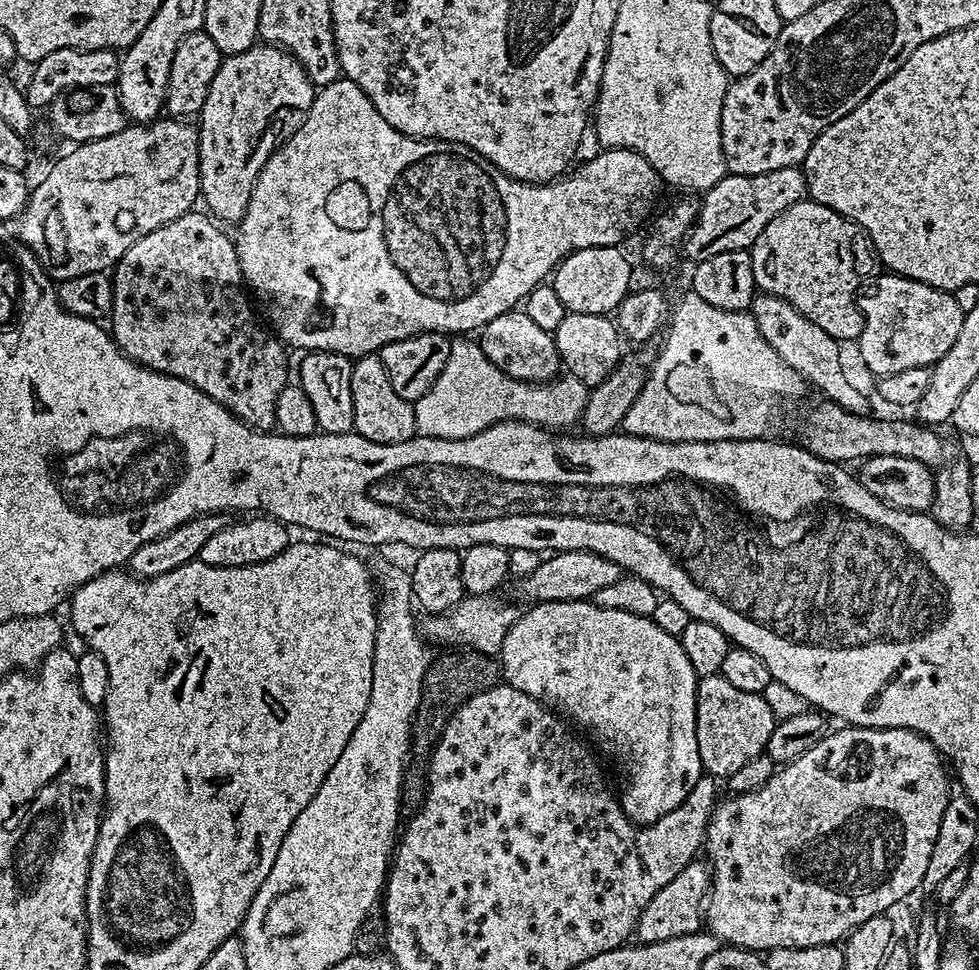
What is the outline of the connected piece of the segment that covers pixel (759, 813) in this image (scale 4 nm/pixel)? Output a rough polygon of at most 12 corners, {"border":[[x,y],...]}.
{"border":[[840,726],[702,845],[707,931],[813,948],[920,888],[949,769]]}

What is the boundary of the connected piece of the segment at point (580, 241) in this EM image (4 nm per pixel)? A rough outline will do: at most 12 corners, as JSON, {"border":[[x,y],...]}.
{"border":[[317,91],[235,225],[275,335],[475,333],[660,175],[546,184]]}

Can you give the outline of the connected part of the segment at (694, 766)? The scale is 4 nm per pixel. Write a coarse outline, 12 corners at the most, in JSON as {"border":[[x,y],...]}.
{"border":[[592,600],[533,603],[503,679],[628,775],[637,826],[702,775],[679,639]]}

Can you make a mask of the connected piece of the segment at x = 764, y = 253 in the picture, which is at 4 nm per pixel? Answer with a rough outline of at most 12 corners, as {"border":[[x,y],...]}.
{"border":[[816,200],[750,251],[759,291],[859,341],[864,229]]}

